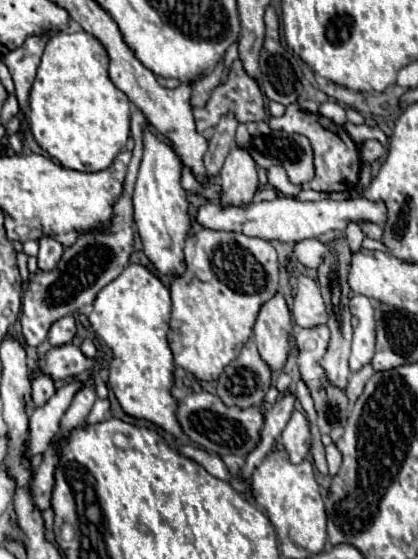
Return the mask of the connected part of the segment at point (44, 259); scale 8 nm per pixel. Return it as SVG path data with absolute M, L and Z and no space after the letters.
M42 237L40 241L40 253L38 253L38 267L42 271L50 271L58 265L62 255L62 245L54 237Z

